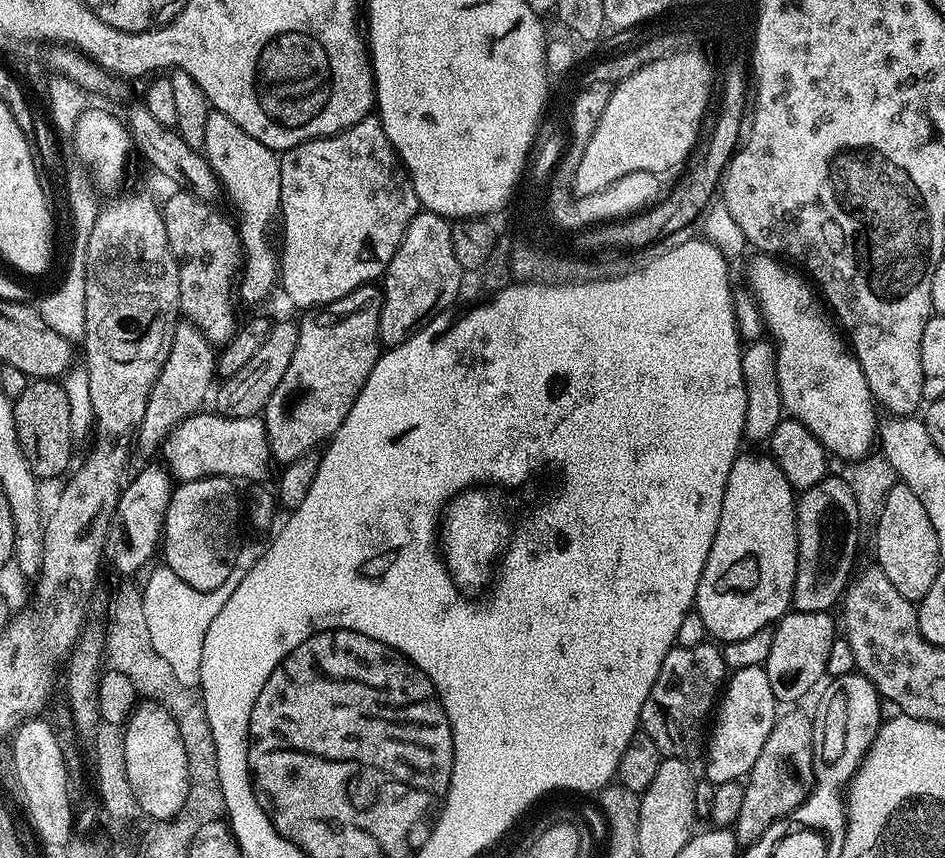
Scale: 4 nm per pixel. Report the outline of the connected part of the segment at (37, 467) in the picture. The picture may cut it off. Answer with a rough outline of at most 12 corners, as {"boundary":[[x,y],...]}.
{"boundary":[[33,379],[13,403],[20,449],[37,478],[69,471],[70,398]]}

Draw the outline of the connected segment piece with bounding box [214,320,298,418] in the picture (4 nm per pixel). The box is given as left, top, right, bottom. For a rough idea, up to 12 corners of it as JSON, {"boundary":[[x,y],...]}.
{"boundary":[[273,323],[258,354],[215,389],[215,411],[260,416],[297,346]]}

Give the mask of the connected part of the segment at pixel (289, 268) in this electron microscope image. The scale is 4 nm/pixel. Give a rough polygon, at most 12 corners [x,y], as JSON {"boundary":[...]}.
{"boundary":[[379,115],[280,161],[278,284],[383,277],[421,211]]}

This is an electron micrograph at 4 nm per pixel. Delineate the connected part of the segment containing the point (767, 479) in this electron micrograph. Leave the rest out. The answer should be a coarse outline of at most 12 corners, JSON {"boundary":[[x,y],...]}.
{"boundary":[[737,455],[694,611],[716,642],[789,611],[794,489]]}

